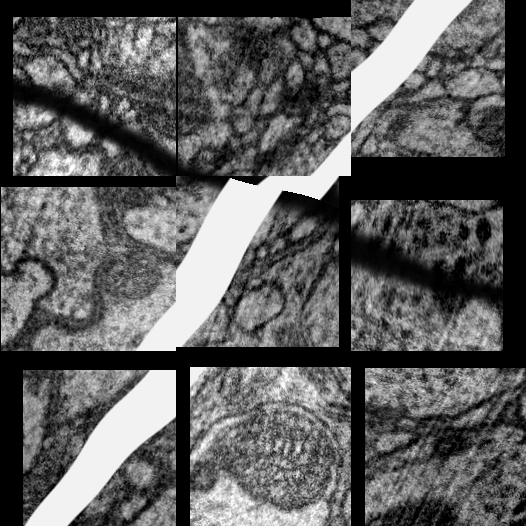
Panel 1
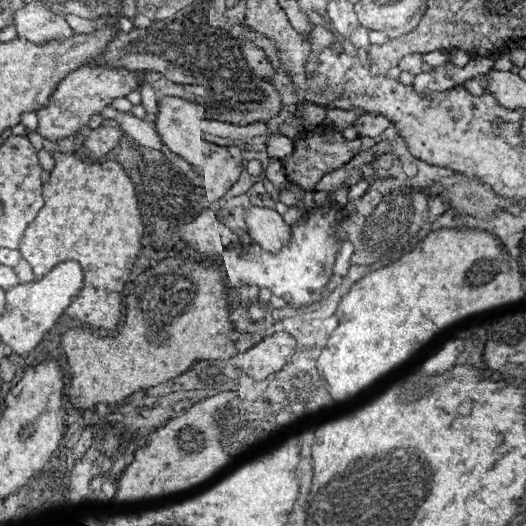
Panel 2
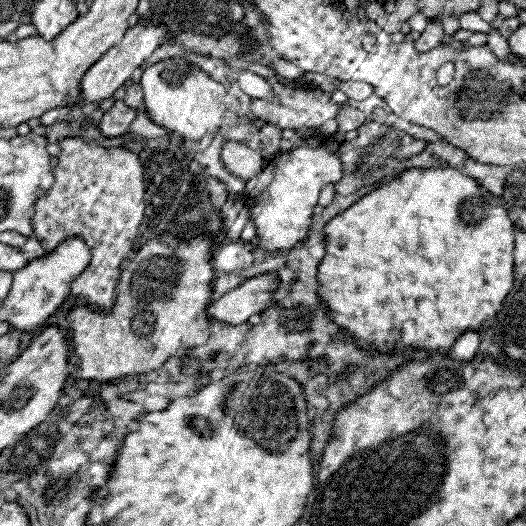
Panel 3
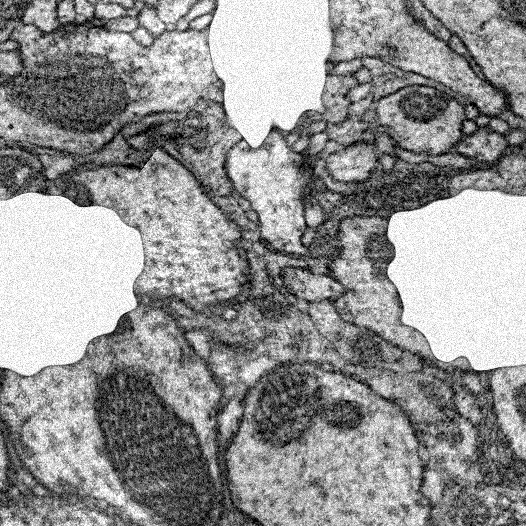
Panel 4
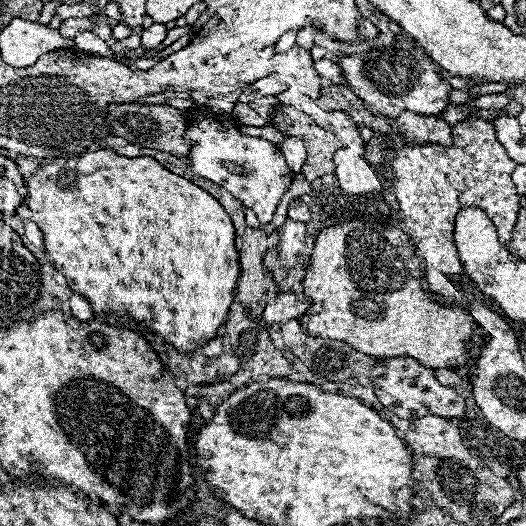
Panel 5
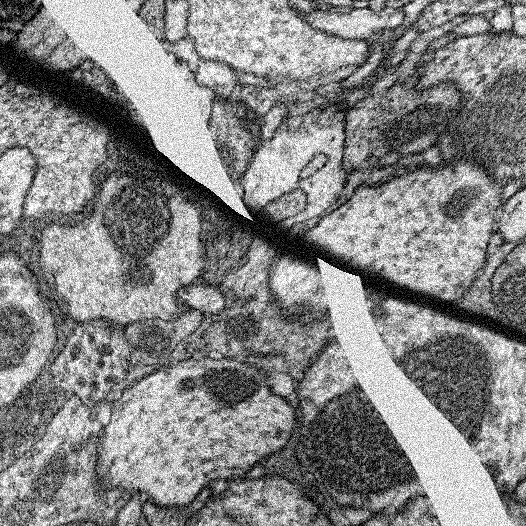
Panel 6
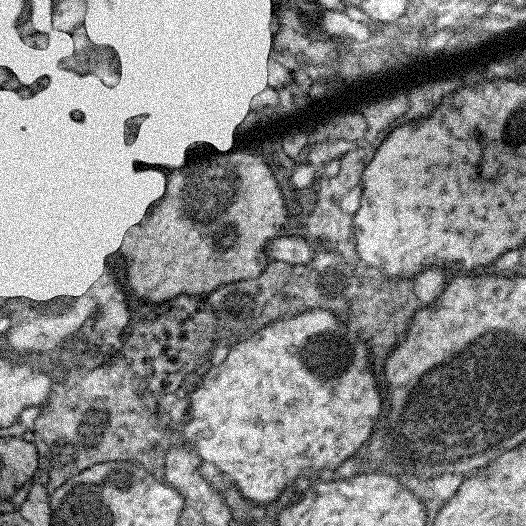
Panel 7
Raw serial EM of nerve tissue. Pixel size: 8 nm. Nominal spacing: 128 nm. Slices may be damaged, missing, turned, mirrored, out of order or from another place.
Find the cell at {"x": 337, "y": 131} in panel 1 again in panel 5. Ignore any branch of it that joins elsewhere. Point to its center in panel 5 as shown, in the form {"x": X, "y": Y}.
{"x": 273, "y": 84}

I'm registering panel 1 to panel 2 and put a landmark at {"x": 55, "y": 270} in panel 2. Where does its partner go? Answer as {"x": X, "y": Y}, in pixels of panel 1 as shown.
{"x": 25, "y": 260}

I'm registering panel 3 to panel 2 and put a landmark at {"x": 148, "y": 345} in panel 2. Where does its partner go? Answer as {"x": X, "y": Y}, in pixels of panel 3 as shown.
{"x": 128, "y": 333}

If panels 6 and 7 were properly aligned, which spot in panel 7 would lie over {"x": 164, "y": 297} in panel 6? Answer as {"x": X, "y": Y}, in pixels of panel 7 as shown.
{"x": 241, "y": 259}

